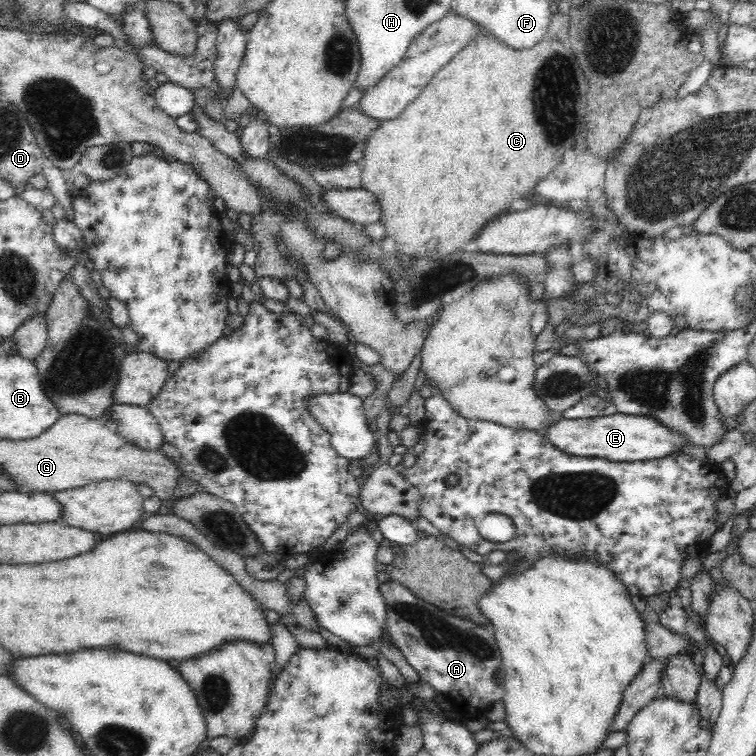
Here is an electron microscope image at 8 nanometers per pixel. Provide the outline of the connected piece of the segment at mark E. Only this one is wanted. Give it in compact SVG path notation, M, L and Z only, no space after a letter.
M618 412L612 416L564 418L560 416L541 434L552 447L572 456L594 456L614 462L652 460L668 456L685 444L682 435L670 431L658 421L645 416L628 416Z

